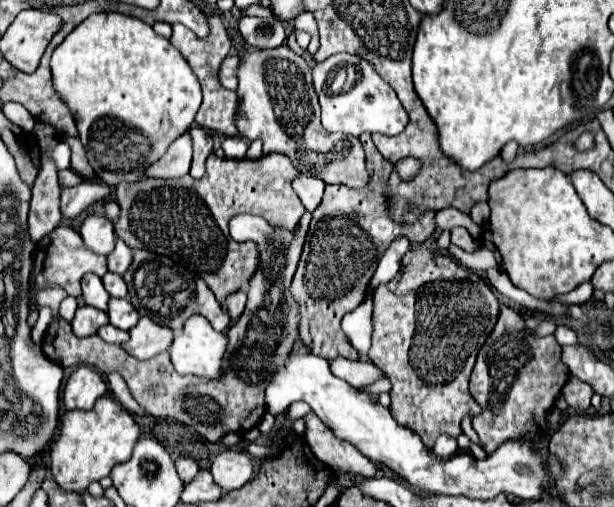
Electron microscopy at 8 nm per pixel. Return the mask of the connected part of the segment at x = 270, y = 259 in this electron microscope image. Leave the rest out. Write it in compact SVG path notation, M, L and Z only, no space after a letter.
M305 212L297 230L293 232L287 232L287 230L273 232L269 228L267 242L265 242L265 220L261 216L239 214L229 222L229 232L237 242L251 240L259 246L261 266L249 282L245 312L227 332L229 344L227 344L227 352L223 358L223 376L217 380L177 374L173 364L169 362L167 352L141 362L129 356L119 344L103 342L97 334L89 338L77 338L71 332L71 324L59 316L59 304L67 296L65 290L61 290L59 286L37 294L37 304L49 306L53 312L53 318L41 342L43 354L49 360L63 364L63 366L77 366L77 364L89 366L91 364L97 370L103 370L105 374L111 370L117 370L125 378L137 404L147 414L155 418L183 420L183 424L193 426L209 442L217 442L227 432L251 430L257 426L257 422L265 414L265 400L263 400L265 380L269 380L269 374L273 374L273 370L277 368L277 362L281 362L281 358L289 354L289 350L293 348L299 336L297 304L293 302L289 286L297 270L297 262L301 258L309 222L311 222L311 212Z

